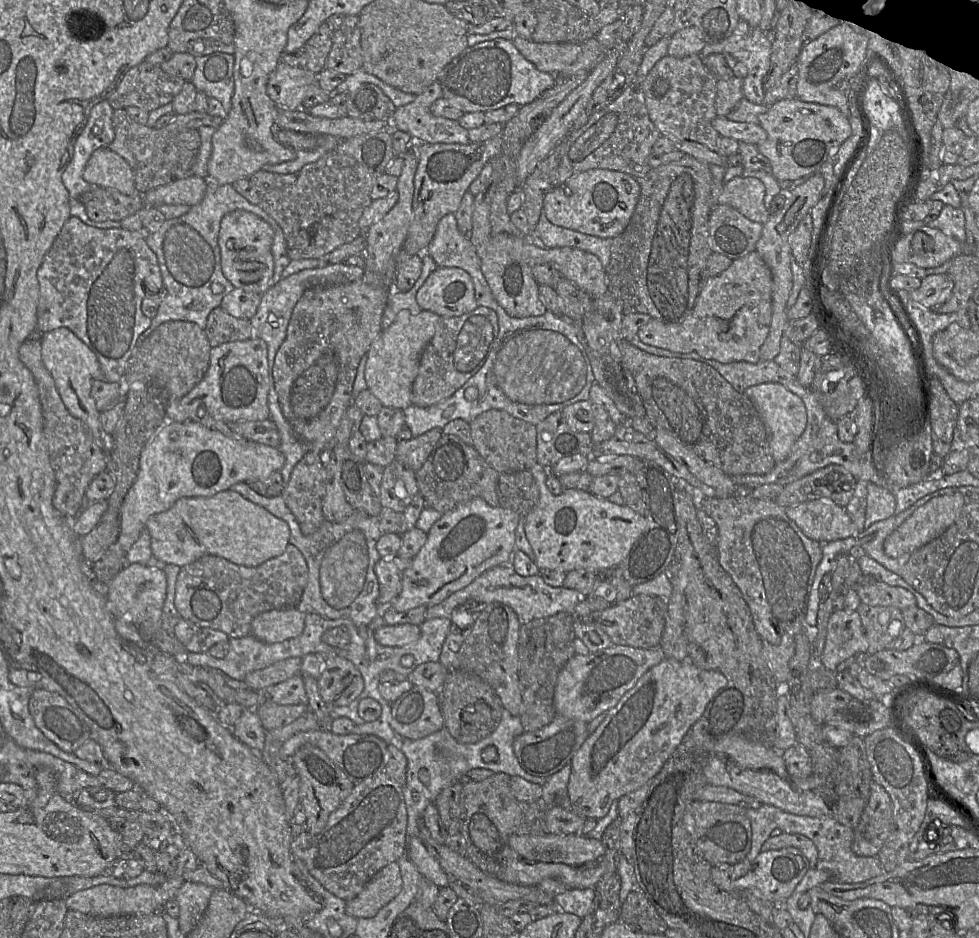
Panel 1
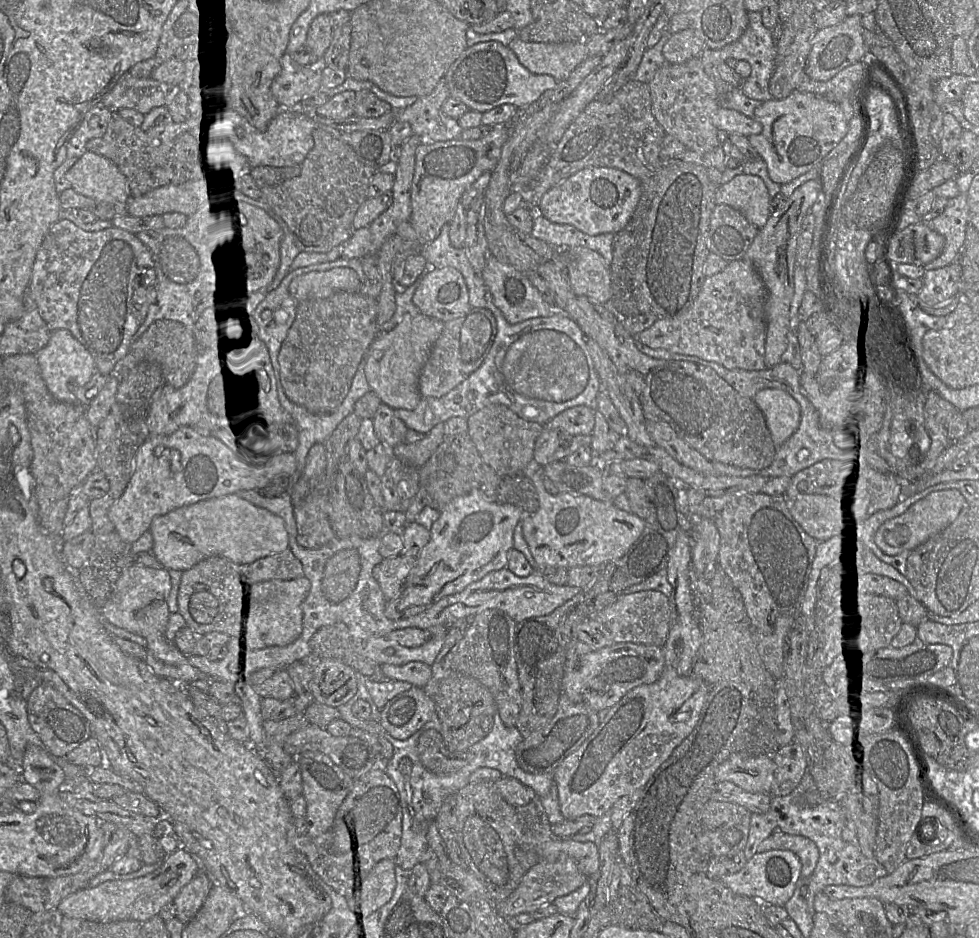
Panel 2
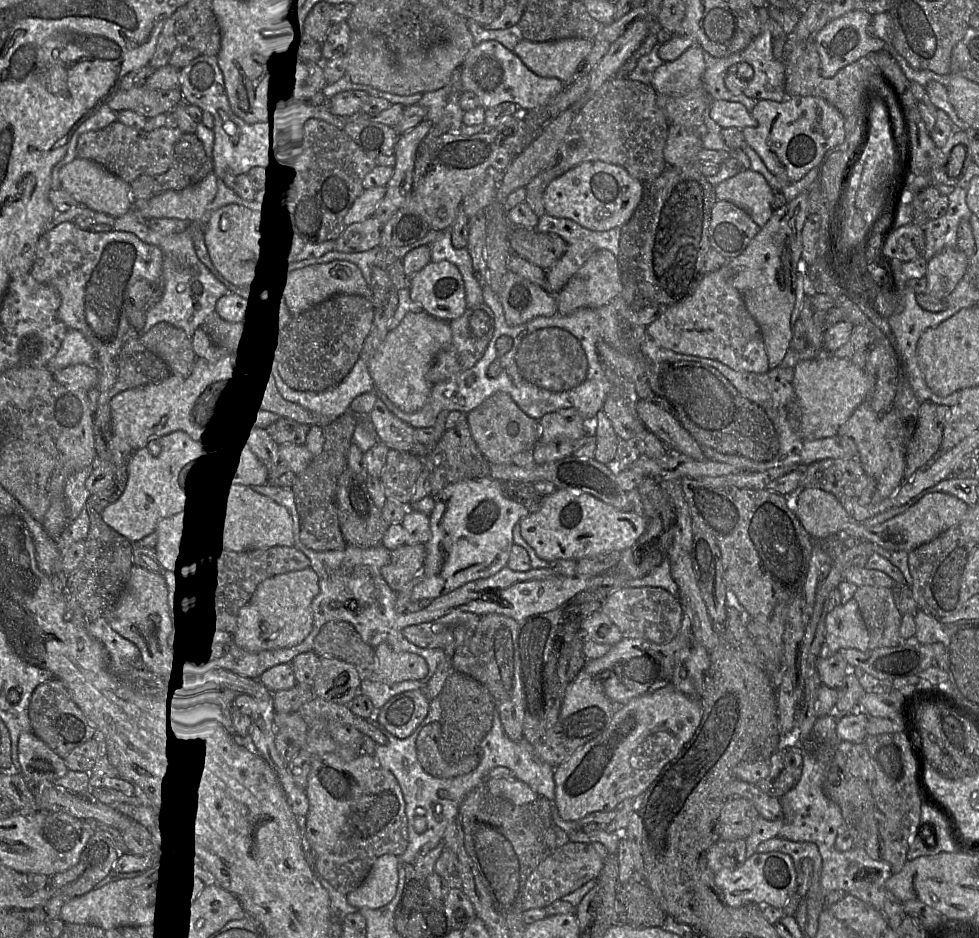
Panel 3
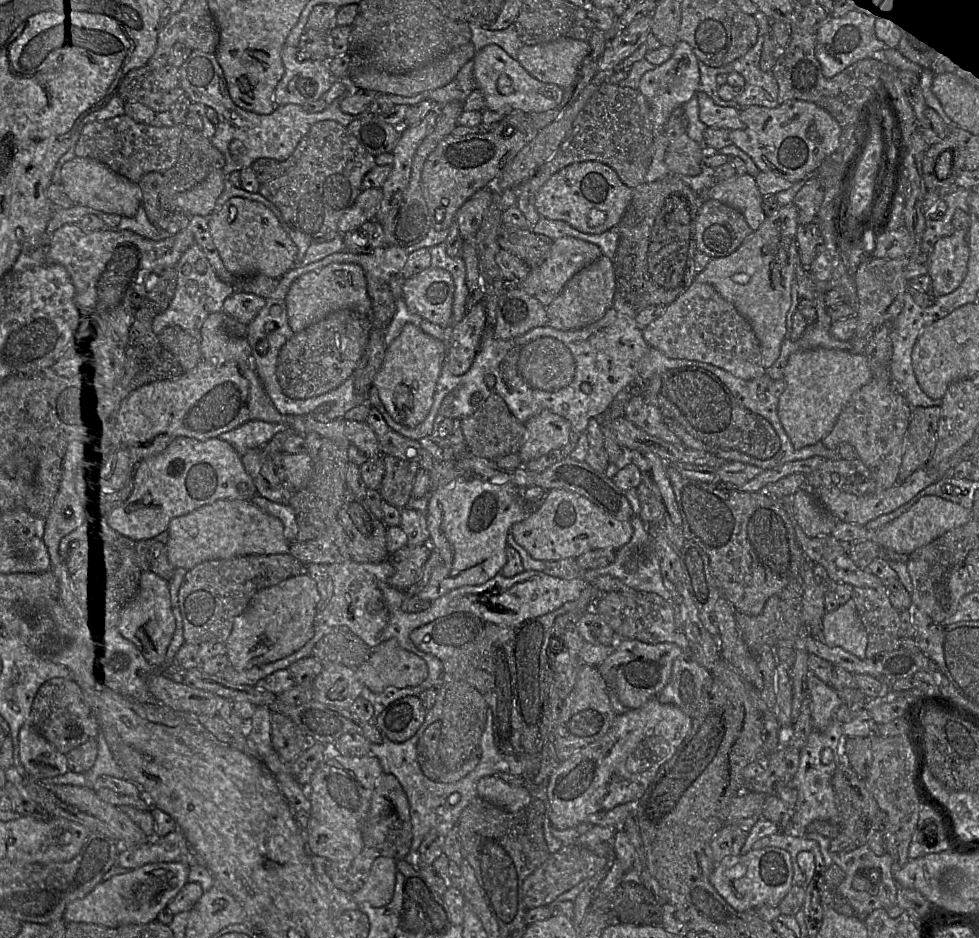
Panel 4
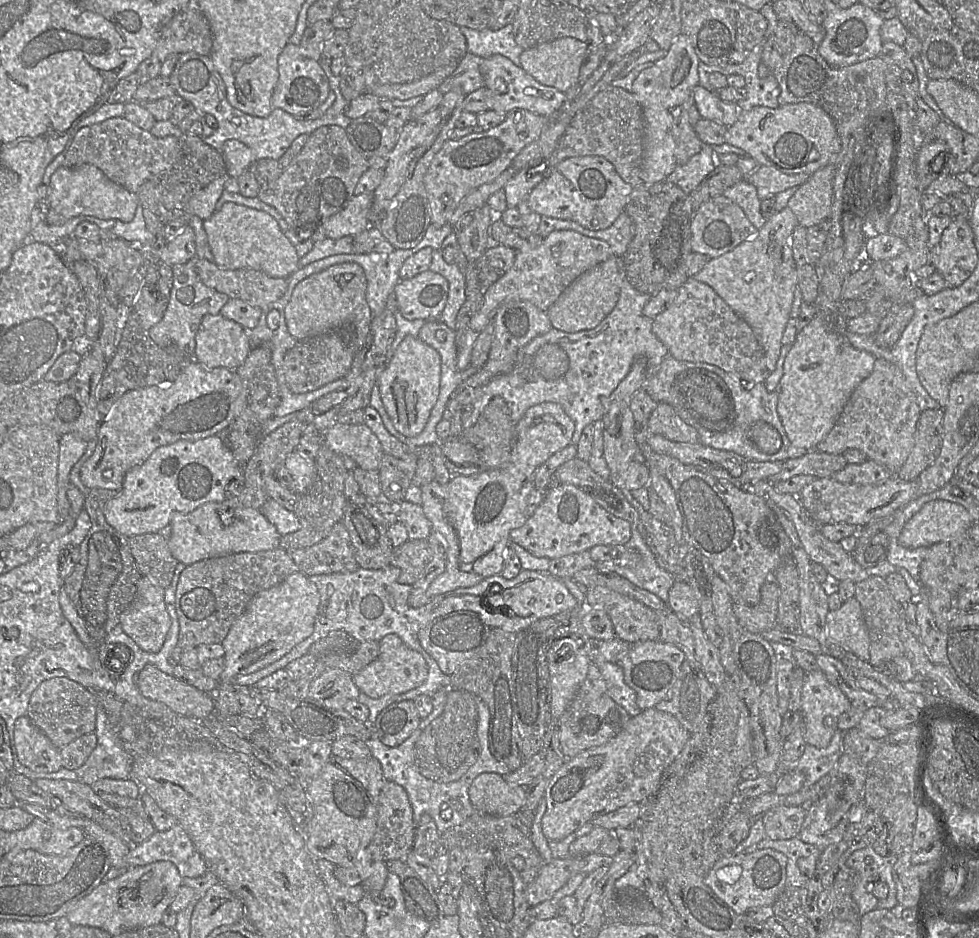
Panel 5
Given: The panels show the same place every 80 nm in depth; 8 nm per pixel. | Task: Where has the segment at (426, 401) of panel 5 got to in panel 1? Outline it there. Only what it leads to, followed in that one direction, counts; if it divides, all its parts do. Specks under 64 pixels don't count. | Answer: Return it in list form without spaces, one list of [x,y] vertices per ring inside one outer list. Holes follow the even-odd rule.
[[[402,310],[371,344],[367,353],[365,380],[368,389],[384,407],[405,409],[412,405],[412,385],[418,374],[420,357],[435,335],[441,318],[431,311],[421,310],[418,314],[412,314]]]

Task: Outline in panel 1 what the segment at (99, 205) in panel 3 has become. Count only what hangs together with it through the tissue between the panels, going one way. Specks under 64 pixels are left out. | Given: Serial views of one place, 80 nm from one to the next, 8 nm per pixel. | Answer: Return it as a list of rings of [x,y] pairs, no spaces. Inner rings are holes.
[[[108,147],[96,149],[89,158],[83,178],[93,187],[115,189],[122,194],[137,195],[132,168]]]

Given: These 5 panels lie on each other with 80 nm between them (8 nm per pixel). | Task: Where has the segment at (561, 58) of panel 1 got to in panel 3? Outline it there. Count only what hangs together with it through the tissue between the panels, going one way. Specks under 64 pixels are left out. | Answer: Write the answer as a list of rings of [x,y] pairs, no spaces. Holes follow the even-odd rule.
[[[522,39],[512,51],[535,75],[556,78],[566,84],[574,79],[576,71],[590,53],[592,41],[565,39],[533,43]]]

